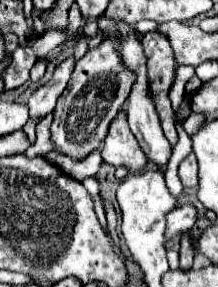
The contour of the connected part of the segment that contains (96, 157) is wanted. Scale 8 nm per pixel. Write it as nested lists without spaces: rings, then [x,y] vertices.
[[[93,151],[85,160],[81,162],[74,162],[64,155],[57,155],[55,152],[50,152],[43,156],[48,162],[56,164],[62,170],[75,178],[78,181],[82,179],[93,177],[99,170],[103,159],[100,151]]]

